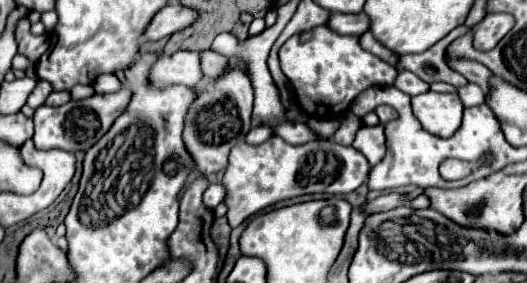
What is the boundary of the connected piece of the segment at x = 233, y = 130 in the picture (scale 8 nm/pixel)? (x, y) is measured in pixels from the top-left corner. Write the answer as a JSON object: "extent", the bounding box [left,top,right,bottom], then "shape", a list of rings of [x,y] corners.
{"extent":[183,69,253,175],"shape":[[[227,69],[211,91],[201,93],[201,97],[189,109],[183,131],[185,145],[197,161],[197,171],[201,171],[203,175],[211,175],[227,167],[229,151],[237,143],[243,143],[245,135],[251,131],[251,109],[253,87],[245,69]]]}

